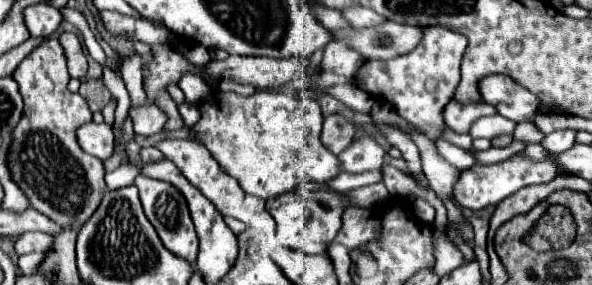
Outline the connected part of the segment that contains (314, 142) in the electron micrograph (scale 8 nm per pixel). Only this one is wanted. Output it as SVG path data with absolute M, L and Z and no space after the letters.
M258 90L252 96L240 96L234 92L218 92L218 100L200 102L202 118L196 126L192 126L196 138L214 154L220 166L238 180L242 190L262 200L274 198L276 194L284 194L294 190L300 182L328 182L340 174L340 162L336 154L330 154L326 146L322 146L322 112L320 104L312 98L302 100L296 96L288 96L280 90Z

